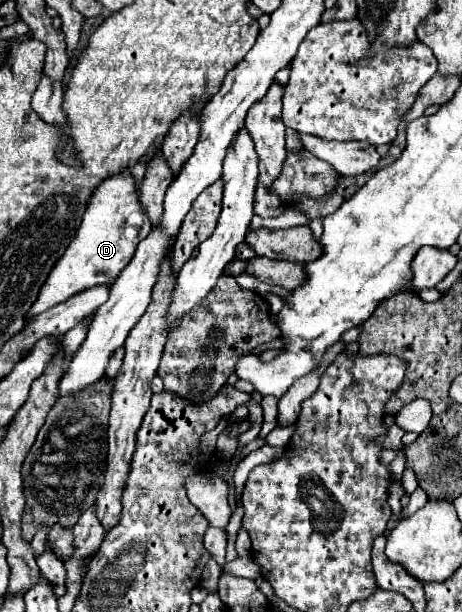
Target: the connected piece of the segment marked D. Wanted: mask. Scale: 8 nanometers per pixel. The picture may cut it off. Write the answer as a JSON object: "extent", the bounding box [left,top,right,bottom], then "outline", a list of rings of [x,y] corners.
{"extent":[27,171,151,321],"outline":[[[123,171],[121,175],[113,175],[113,179],[107,179],[105,185],[97,187],[97,191],[93,193],[93,199],[87,205],[83,223],[73,243],[69,243],[65,255],[57,261],[57,265],[49,273],[45,287],[41,287],[37,301],[27,313],[27,321],[55,307],[57,303],[67,301],[71,295],[83,289],[101,283],[111,285],[113,279],[117,279],[117,275],[125,269],[125,263],[129,263],[129,259],[133,257],[137,243],[143,241],[149,233],[151,233],[151,223],[139,203],[139,195],[129,171]]]}

